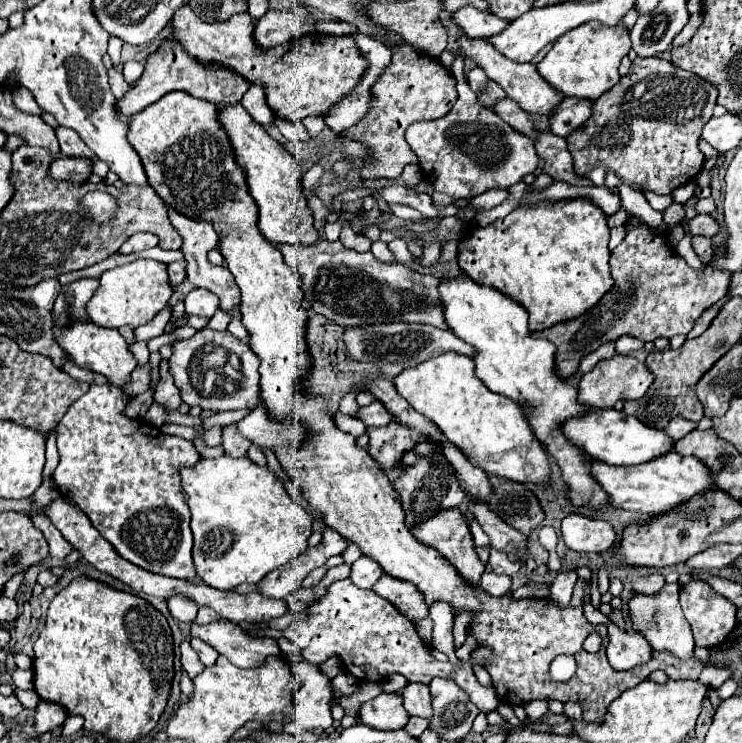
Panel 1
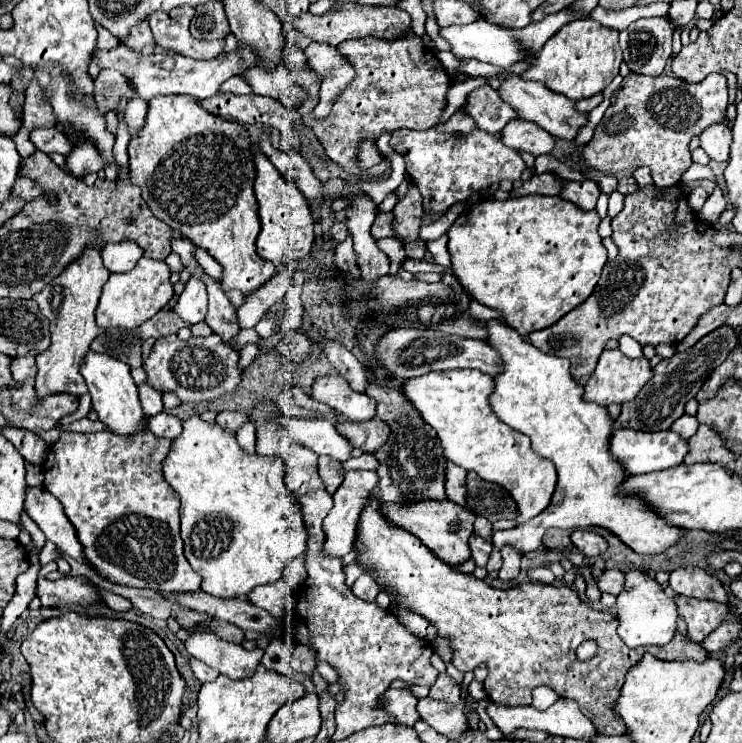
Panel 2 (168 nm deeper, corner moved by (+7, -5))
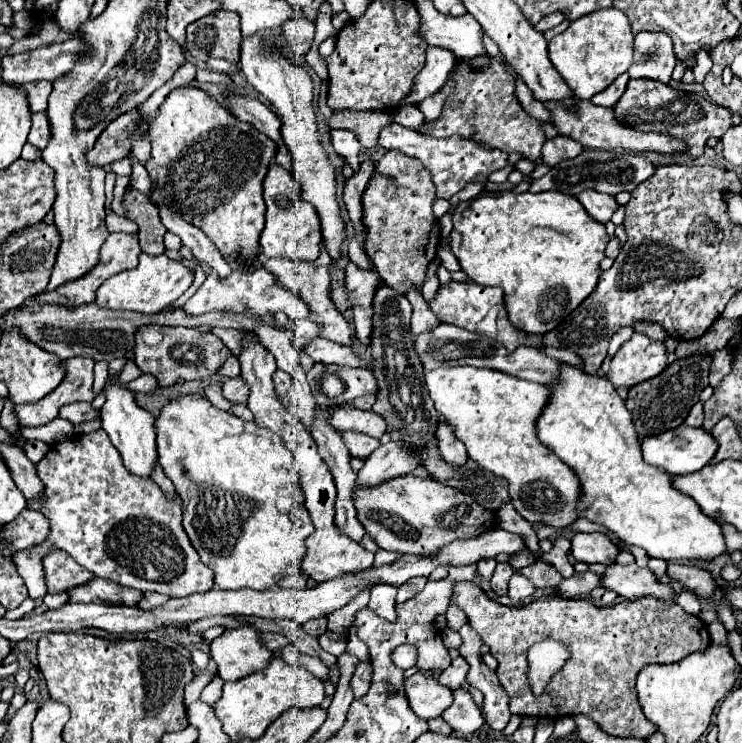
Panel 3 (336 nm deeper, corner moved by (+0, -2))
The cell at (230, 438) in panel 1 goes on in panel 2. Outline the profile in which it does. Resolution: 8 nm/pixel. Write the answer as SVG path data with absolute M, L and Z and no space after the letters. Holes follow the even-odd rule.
M221 410L221 412L217 414L217 422L219 422L221 426L233 430L233 432L237 432L237 428L239 428L241 424L245 424L247 420L249 420L249 416L243 414L241 410Z

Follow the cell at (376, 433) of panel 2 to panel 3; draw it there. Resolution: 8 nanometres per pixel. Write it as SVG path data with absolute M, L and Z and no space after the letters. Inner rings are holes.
M350 405L336 407L332 411L330 423L336 431L358 431L374 439L380 439L386 433L386 421L378 413L362 411Z

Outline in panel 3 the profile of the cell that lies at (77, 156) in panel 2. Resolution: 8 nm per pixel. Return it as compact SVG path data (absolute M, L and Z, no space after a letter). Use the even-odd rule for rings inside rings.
M136 109L114 119L104 129L104 133L98 137L94 149L90 149L86 153L88 163L104 167L104 165L110 165L110 163L126 157L130 151L130 135L136 129L136 119L138 119Z

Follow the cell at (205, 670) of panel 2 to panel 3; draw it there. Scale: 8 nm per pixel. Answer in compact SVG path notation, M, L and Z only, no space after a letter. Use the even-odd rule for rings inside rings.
M216 675L216 677L214 677L214 679L204 687L204 691L202 691L202 697L200 697L200 699L202 699L204 703L212 705L212 703L220 697L220 693L222 693L222 683L224 683L224 681L222 681L222 677L220 677L220 675Z

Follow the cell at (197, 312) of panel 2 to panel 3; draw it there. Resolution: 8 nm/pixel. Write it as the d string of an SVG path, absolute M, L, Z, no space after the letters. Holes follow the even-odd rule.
M264 267L256 269L254 273L242 273L242 271L234 271L228 281L222 281L216 273L210 273L206 277L206 281L202 283L202 287L184 303L182 307L188 315L198 317L206 311L232 311L232 313L242 313L244 309L252 309L258 315L266 315L266 313L276 313L276 311L286 311L290 319L306 319L308 317L308 307L306 303L302 303L302 299L298 299L298 295L290 293L284 287L276 287L274 285L274 275L270 271L266 271Z

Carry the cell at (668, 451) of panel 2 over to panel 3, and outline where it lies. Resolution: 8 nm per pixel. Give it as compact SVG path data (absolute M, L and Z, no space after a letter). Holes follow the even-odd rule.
M684 423L676 429L664 431L660 435L652 435L652 437L644 437L642 439L642 455L644 461L664 469L670 475L686 475L686 473L694 473L698 469L702 469L704 465L710 463L714 451L716 451L718 443L712 435L708 435L706 429L702 427L686 427Z

